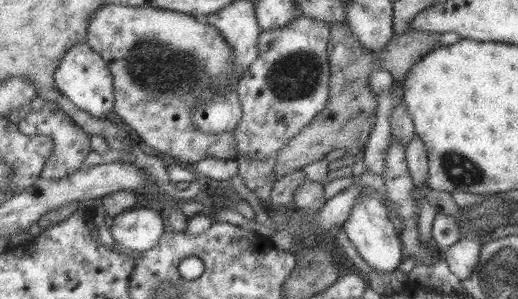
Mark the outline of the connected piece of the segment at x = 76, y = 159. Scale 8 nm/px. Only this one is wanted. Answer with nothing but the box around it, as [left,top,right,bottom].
[18,102,91,178]

